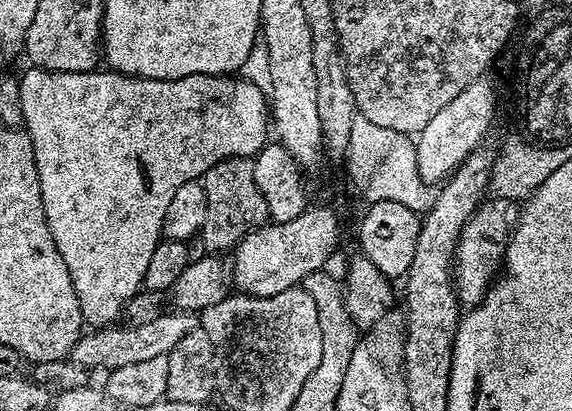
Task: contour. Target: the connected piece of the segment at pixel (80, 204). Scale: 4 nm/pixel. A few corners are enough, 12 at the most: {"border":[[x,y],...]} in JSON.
{"border":[[231,74],[19,76],[84,323],[144,286],[174,189],[270,139]]}

